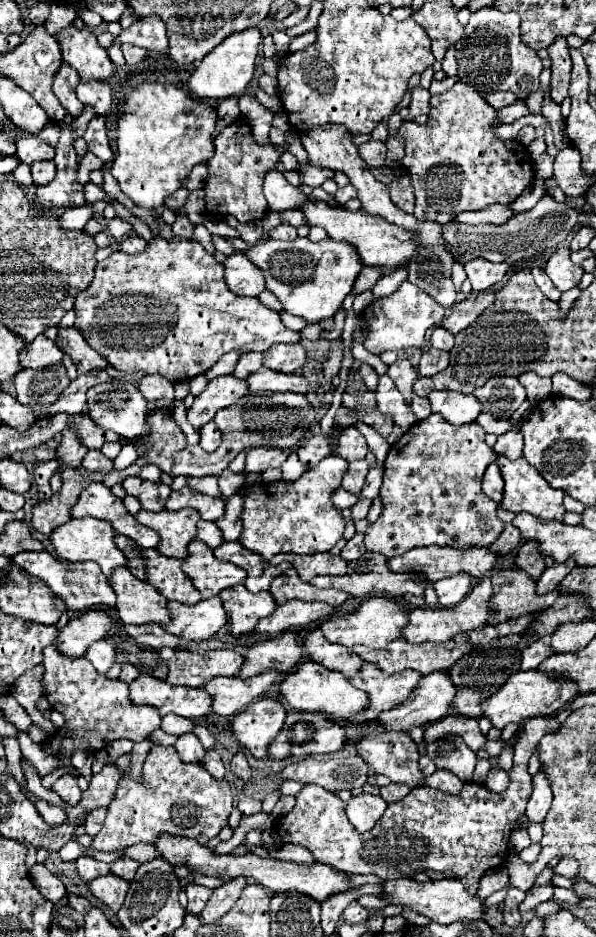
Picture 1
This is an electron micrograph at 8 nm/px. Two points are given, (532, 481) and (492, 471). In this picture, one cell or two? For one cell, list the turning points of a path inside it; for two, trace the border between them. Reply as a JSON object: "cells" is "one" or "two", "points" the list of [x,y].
{"cells":"two","points":[[496,462],[496,464],[499,466],[499,469],[501,470],[501,475],[503,476],[504,481],[503,498],[502,501],[498,504]]}

